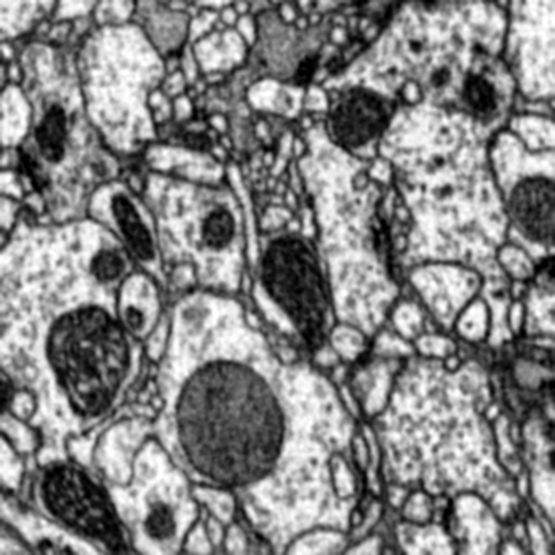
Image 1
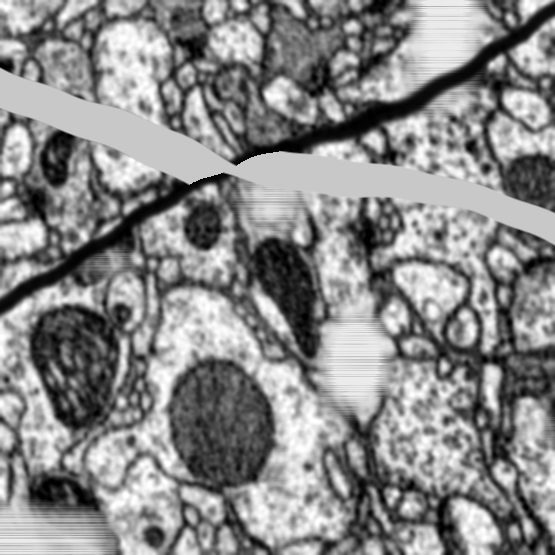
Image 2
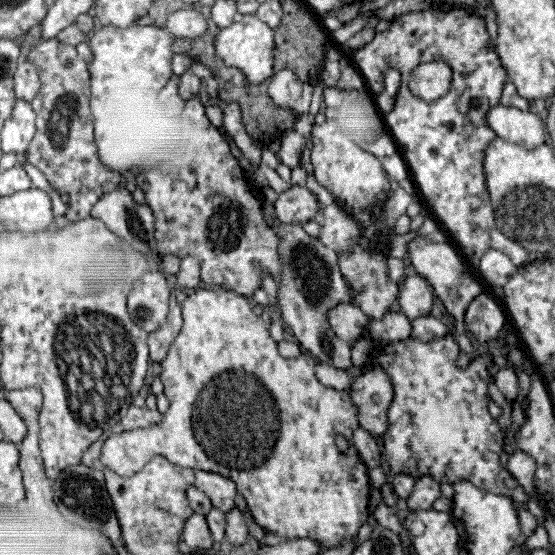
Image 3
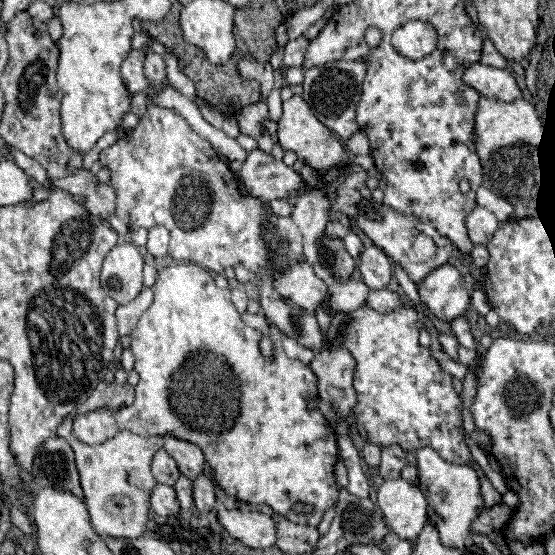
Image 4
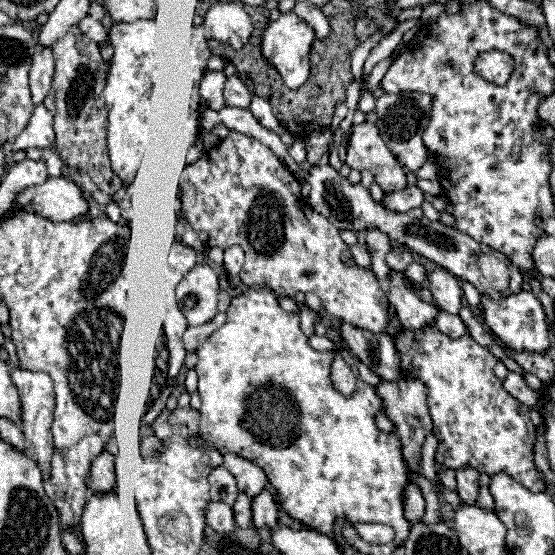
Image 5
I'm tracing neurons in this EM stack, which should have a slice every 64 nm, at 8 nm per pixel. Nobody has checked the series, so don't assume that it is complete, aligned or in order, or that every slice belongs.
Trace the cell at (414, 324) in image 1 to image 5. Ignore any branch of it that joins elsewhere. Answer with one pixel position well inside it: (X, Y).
(447, 289)

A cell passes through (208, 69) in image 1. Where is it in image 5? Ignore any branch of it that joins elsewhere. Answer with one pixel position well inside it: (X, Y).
(286, 44)

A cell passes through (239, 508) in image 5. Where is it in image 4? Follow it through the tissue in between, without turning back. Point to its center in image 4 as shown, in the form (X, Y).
(184, 489)

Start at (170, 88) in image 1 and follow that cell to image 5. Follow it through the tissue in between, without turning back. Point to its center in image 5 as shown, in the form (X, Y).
(236, 93)

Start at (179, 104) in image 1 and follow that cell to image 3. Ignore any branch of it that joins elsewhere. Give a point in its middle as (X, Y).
(204, 208)

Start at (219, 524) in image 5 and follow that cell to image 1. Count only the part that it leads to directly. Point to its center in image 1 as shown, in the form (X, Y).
(198, 544)

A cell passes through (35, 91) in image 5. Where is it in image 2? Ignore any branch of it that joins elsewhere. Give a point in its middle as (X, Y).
(32, 74)

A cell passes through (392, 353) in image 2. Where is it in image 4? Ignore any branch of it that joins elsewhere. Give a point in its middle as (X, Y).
(348, 296)

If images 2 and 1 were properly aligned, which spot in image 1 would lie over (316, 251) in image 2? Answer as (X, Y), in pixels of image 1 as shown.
(330, 251)

